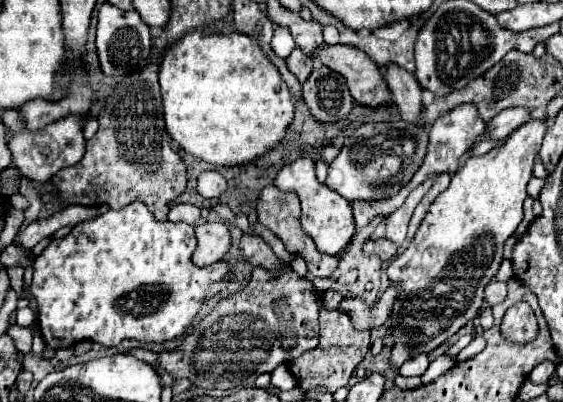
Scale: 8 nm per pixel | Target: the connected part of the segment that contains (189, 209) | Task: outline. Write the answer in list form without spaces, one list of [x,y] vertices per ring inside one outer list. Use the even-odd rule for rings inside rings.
[[[172,204],[168,210],[168,220],[172,222],[186,222],[196,226],[198,218],[200,218],[200,208],[192,204]]]

